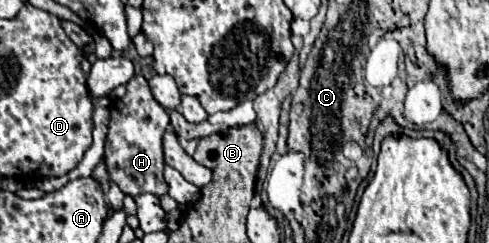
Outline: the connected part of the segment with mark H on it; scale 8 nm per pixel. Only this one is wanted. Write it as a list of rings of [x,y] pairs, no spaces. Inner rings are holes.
[[[140,73],[128,81],[126,95],[116,101],[116,109],[120,115],[110,115],[106,153],[104,153],[110,179],[122,189],[124,195],[130,197],[142,193],[164,195],[168,191],[168,185],[162,179],[162,169],[164,169],[162,135],[170,123],[168,111],[160,107],[160,103],[154,99],[148,81]]]

